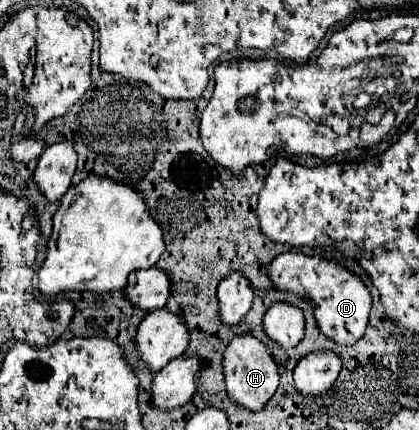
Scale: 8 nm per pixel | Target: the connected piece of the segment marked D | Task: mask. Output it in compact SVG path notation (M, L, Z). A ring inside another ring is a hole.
M290 251L274 257L270 265L266 265L266 273L276 289L312 301L314 319L324 337L332 339L336 345L354 345L362 339L372 307L370 291L354 273L344 269L340 263Z

